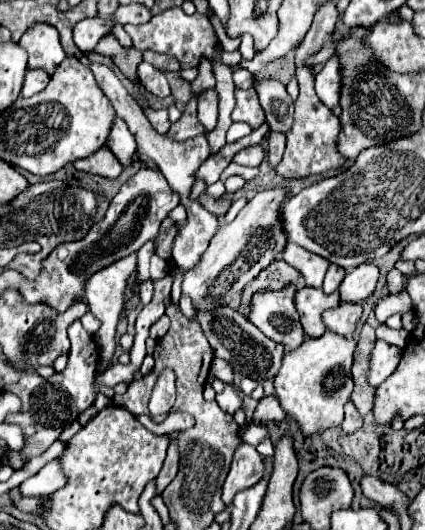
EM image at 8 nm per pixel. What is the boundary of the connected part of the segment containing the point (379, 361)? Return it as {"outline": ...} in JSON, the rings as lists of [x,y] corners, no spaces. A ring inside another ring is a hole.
{"outline":[[[376,340],[374,348],[370,352],[370,368],[368,368],[368,384],[374,388],[382,384],[398,366],[398,360],[402,356],[402,350],[398,346],[392,346],[384,340]]]}

